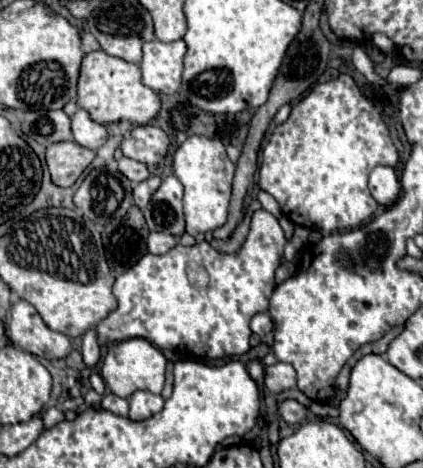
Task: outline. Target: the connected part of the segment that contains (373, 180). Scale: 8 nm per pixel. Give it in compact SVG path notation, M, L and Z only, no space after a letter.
M378 165L372 169L370 179L368 179L368 187L372 197L380 203L380 205L390 205L394 203L394 199L398 197L400 191L400 181L396 177L396 171L392 167L384 167Z

